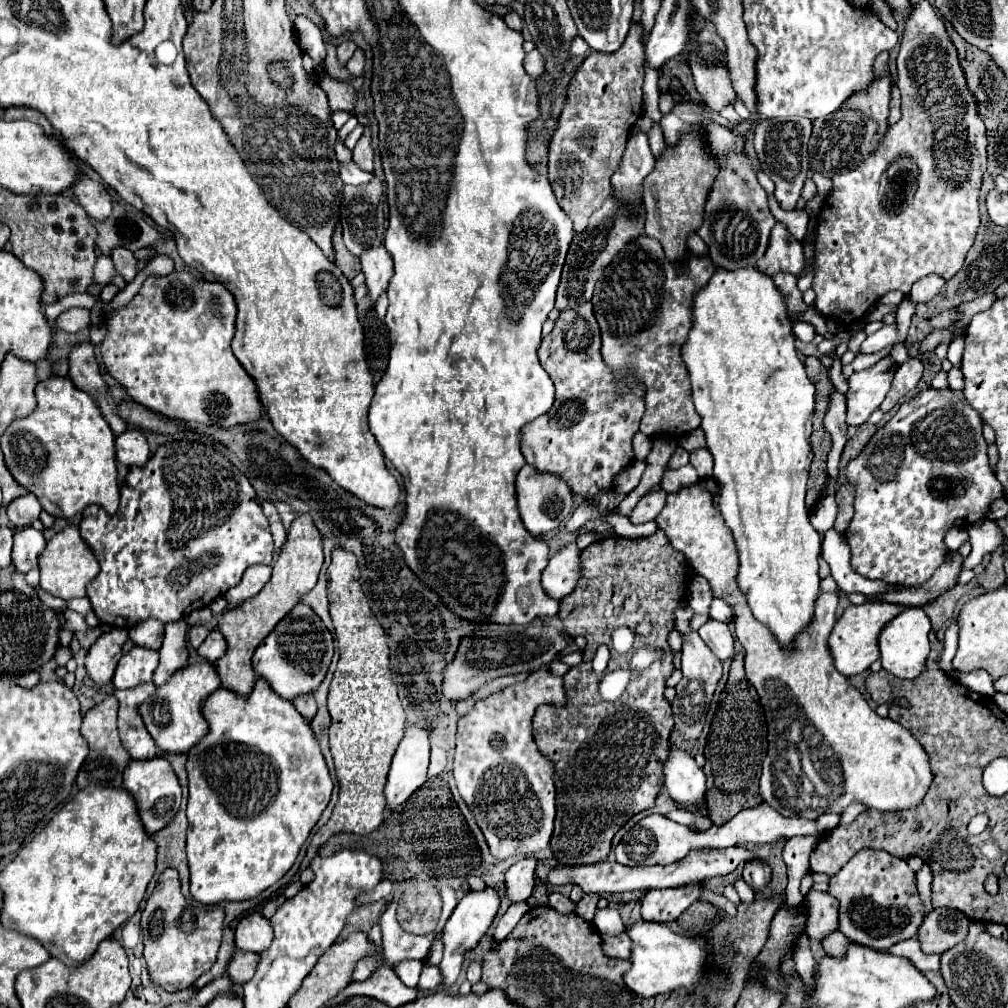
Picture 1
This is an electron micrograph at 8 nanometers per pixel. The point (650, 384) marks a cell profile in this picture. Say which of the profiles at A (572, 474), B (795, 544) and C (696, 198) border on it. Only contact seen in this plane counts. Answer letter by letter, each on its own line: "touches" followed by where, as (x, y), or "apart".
A: touches (601, 344)
B: touches (684, 343)
C: touches (664, 252)

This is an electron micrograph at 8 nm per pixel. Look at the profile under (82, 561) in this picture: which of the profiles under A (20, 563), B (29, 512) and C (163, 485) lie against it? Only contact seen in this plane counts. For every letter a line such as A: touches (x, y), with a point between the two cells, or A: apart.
A: touches (40, 554)
B: apart
C: touches (94, 557)

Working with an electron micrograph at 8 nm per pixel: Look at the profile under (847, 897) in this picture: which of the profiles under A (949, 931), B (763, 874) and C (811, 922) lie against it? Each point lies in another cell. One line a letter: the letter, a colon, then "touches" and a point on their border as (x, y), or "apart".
A: touches (920, 924)
B: apart
C: touches (837, 907)

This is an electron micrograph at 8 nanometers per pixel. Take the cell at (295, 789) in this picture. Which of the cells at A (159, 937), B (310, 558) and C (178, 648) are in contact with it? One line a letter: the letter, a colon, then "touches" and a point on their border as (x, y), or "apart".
A: touches (207, 906)
B: touches (237, 693)
C: apart

